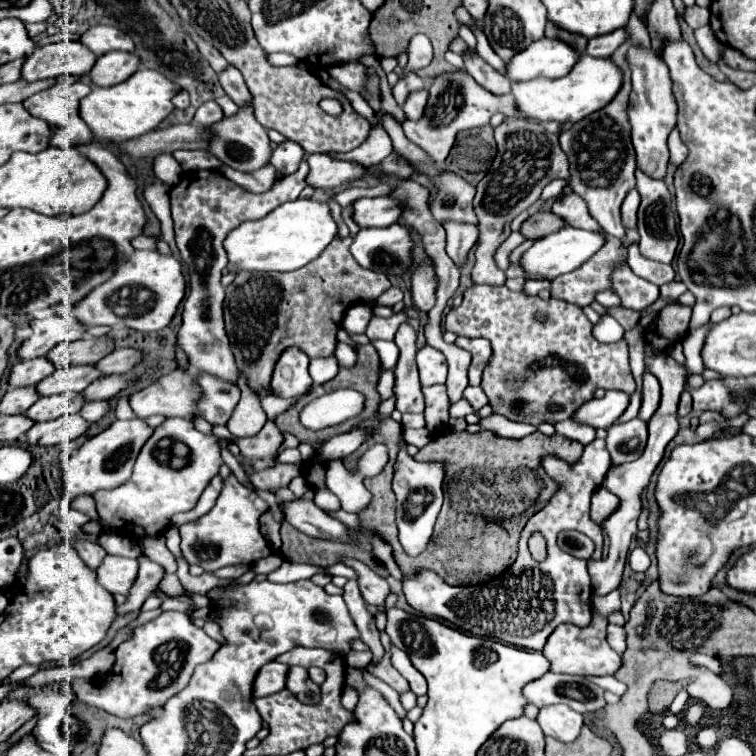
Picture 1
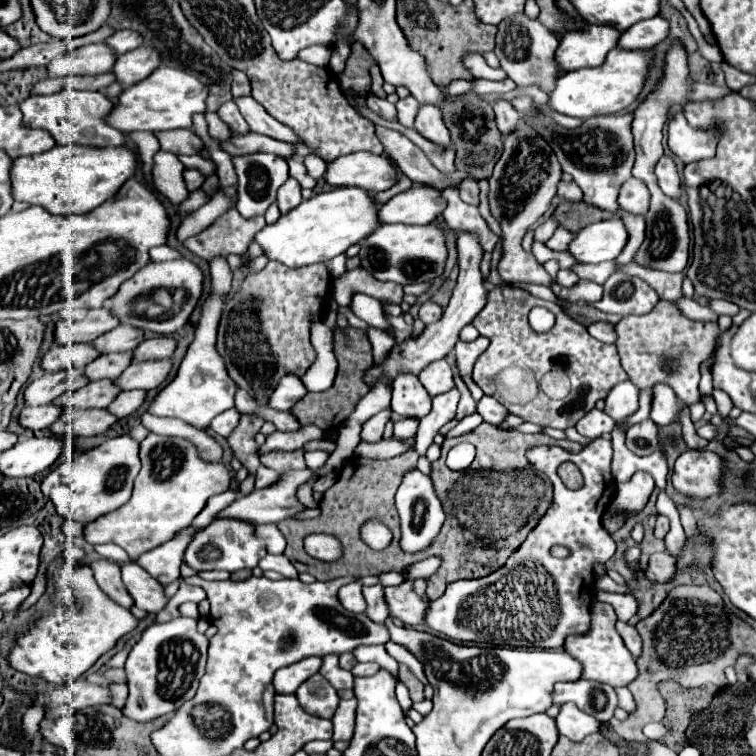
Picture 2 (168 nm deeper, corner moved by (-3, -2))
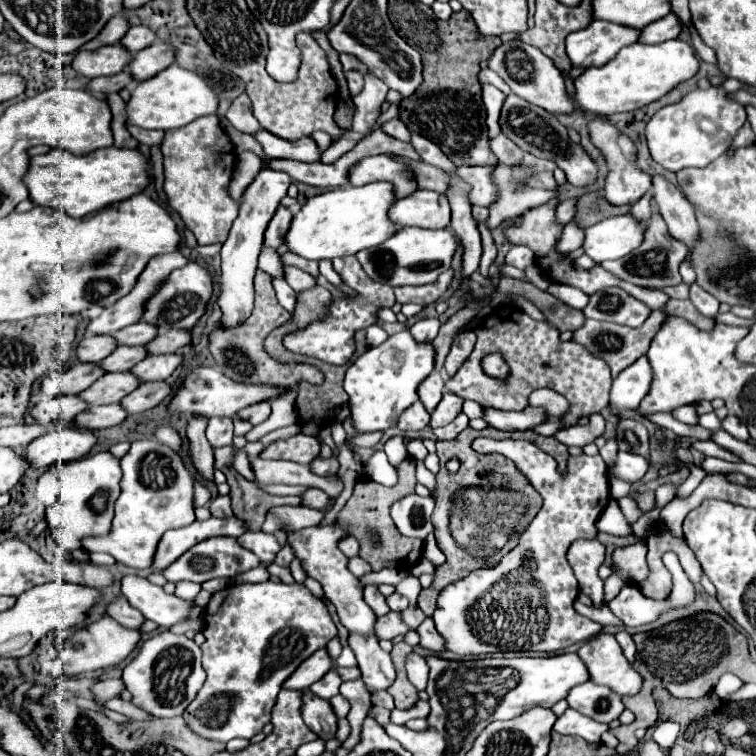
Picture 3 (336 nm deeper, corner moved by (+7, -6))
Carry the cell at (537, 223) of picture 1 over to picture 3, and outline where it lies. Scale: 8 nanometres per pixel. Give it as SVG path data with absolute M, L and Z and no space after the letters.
M587 192L585 196L579 198L577 202L577 216L575 220L579 222L579 226L593 226L605 218L611 216L619 216L619 214L627 214L629 206L613 206L605 200L603 194L599 192Z

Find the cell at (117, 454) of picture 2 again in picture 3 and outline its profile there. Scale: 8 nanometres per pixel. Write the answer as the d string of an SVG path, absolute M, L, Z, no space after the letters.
M99 452L99 454L87 456L87 458L81 458L75 462L67 462L67 464L55 464L39 478L37 500L45 504L45 516L47 516L51 536L63 552L71 554L75 550L81 550L83 548L81 540L87 536L105 536L111 532L113 504L119 498L119 482L121 482L119 460L115 456L111 456L109 452Z

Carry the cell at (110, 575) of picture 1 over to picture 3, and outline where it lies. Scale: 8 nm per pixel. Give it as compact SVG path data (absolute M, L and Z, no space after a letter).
M125 576L121 580L121 590L133 608L141 610L147 620L157 622L161 628L171 628L189 620L195 606L193 600L189 602L177 598L175 594L165 594L161 586L155 586L139 576Z

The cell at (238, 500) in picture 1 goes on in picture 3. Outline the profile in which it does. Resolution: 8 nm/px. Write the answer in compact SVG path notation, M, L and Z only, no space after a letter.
M209 538L205 542L199 542L197 546L193 546L191 550L187 550L181 558L177 558L171 566L167 566L163 570L163 576L169 580L169 582L181 582L181 580L187 580L187 582L197 582L197 584L203 584L211 578L233 578L241 572L247 572L251 568L257 568L261 562L259 558L245 550L243 546L237 544L235 538Z

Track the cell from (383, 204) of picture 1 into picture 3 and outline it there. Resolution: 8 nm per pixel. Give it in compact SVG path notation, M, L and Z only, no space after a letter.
M417 190L417 194L397 200L389 216L393 218L393 222L397 222L397 226L447 228L451 220L451 210L445 194Z

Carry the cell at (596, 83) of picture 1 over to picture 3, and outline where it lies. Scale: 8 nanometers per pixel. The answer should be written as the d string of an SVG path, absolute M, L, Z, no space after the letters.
M669 40L665 44L637 44L621 50L613 60L599 68L587 68L575 78L575 104L591 114L617 114L643 108L665 94L677 84L693 78L699 72L699 58L689 42Z

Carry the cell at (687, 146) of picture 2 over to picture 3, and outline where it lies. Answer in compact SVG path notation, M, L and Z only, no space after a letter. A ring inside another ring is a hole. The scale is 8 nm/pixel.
M711 86L709 90L693 90L685 94L677 104L663 106L645 126L645 136L647 136L647 146L657 164L661 164L665 170L677 172L687 166L695 168L705 168L711 164L715 158L719 158L733 142L735 134L743 128L747 122L747 112L745 106L729 98L729 92L723 88ZM709 120L715 124L719 136L711 136L701 130L701 122Z

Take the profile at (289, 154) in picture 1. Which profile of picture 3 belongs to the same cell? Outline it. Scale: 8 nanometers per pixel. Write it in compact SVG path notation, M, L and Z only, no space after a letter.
M285 206L277 208L277 212L271 218L269 228L265 232L265 246L277 250L279 246L285 244L285 234L287 234L287 230L291 226L291 218L293 218L293 214L289 212L289 208L285 208Z

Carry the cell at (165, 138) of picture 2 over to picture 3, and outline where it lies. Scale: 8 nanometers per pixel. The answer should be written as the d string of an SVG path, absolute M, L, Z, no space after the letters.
M127 124L127 130L131 132L131 136L133 136L137 142L147 144L147 146L161 144L161 138L163 138L163 132L161 132L161 130L145 130L145 128L131 126L131 124Z

